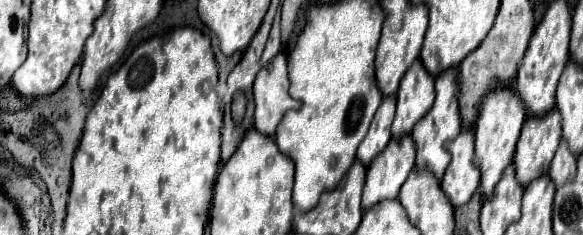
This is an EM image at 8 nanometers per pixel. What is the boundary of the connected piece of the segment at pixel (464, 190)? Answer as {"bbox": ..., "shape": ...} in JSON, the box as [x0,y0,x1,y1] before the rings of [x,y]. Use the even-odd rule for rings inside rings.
{"bbox":[442,129,480,207],"shape":[[[462,129],[460,135],[448,145],[452,161],[442,177],[442,191],[454,207],[460,207],[470,201],[474,191],[480,185],[480,171],[474,165],[474,133]]]}

